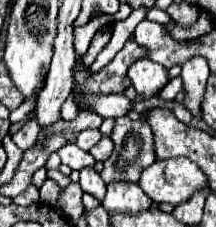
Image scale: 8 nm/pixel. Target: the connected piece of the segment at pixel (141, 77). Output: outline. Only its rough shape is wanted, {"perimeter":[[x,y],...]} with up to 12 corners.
{"perimeter":[[139,58],[127,76],[145,100],[167,84],[167,68]]}

